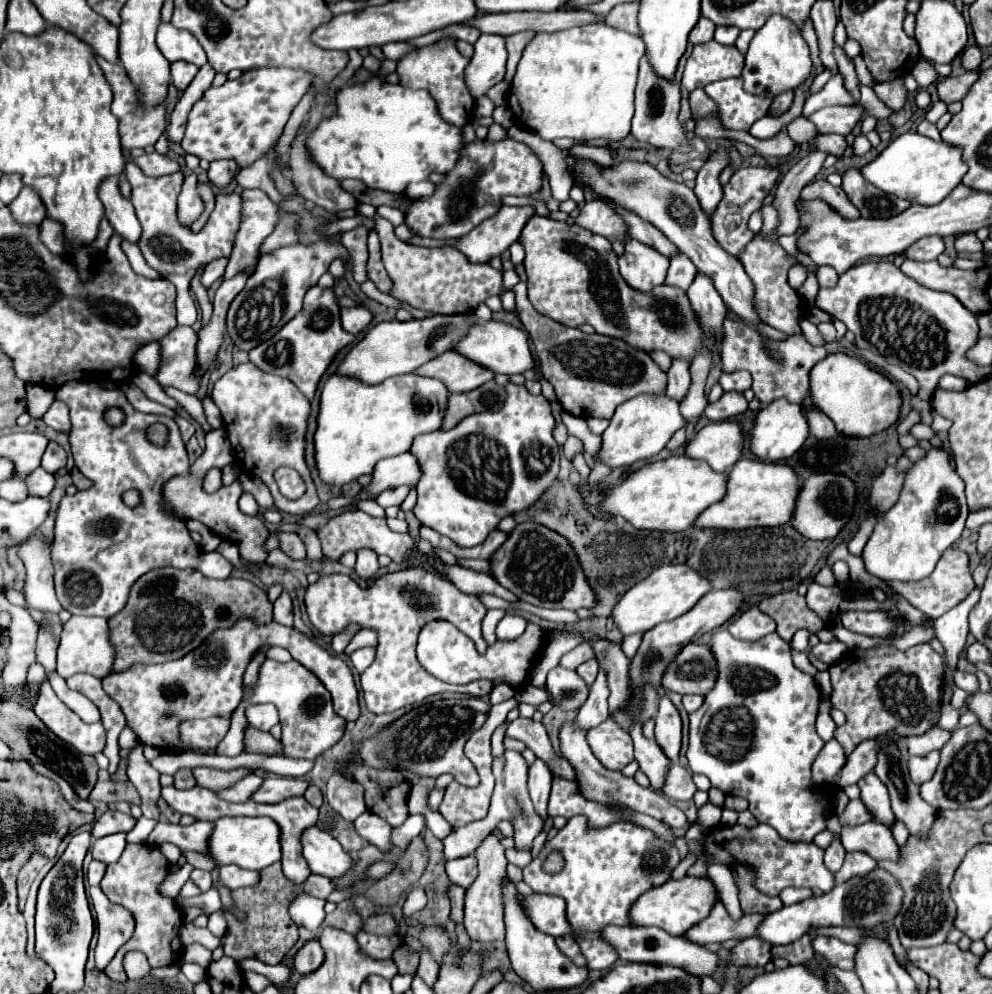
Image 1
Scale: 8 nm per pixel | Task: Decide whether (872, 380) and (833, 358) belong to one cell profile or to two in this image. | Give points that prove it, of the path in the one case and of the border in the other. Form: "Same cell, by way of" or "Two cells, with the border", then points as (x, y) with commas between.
Same cell, by way of (852, 369)

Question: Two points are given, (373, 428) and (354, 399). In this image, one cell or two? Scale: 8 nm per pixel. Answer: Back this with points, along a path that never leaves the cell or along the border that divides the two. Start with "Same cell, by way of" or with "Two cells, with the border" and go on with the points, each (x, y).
Same cell, by way of (357, 415)

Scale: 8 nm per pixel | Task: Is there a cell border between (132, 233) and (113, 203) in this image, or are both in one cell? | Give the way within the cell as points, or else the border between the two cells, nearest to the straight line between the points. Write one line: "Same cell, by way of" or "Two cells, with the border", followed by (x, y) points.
Same cell, by way of (125, 218)

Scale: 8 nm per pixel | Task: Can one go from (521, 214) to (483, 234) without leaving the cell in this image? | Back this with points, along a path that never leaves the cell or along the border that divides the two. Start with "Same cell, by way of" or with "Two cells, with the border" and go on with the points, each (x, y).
Same cell, by way of (506, 235)

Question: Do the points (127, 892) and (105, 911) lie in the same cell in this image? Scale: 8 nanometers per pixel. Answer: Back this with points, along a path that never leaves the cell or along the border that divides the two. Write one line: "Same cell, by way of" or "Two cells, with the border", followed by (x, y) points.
Two cells, with the border (99, 886), (112, 903), (123, 905), (131, 912), (132, 917), (135, 918), (135, 929), (132, 938), (120, 947), (116, 956), (108, 963), (104, 970)

